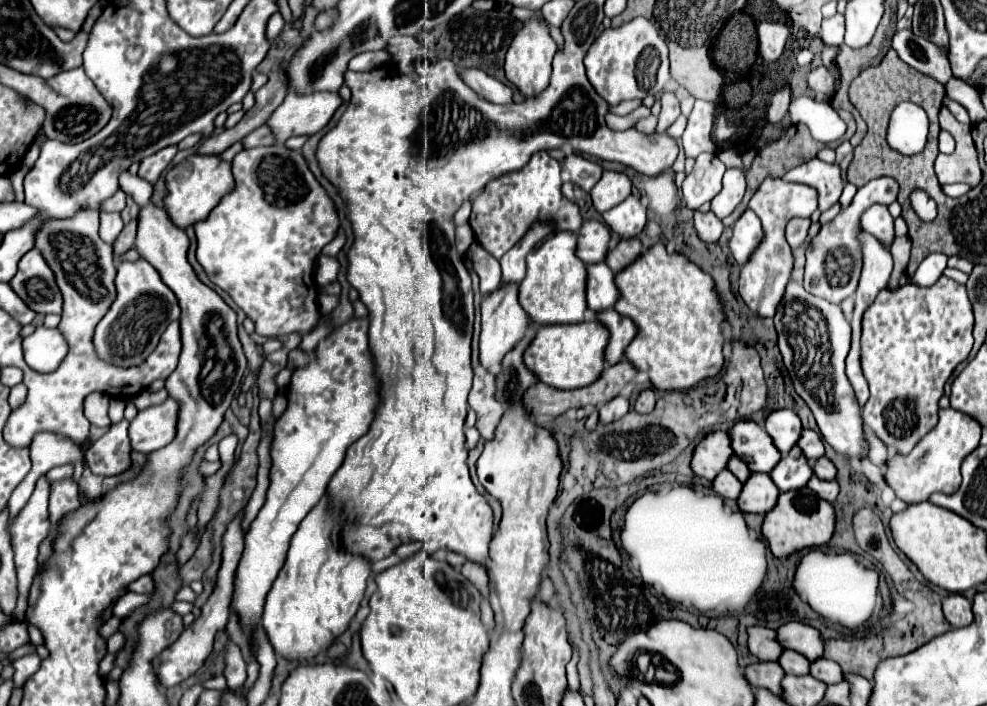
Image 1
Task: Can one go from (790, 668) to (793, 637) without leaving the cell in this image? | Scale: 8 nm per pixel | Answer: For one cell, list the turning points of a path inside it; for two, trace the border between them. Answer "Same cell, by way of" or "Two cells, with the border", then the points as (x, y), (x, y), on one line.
Two cells, with the border (784, 650), (791, 650), (797, 652), (798, 654), (804, 655), (810, 662)

